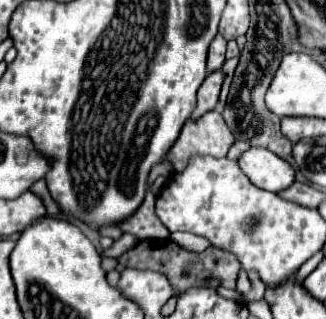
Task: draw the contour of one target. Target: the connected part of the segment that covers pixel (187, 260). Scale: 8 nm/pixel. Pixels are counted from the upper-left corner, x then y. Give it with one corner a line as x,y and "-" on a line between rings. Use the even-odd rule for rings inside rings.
154,239
154,241
140,241
134,249
126,251
124,255
118,257
118,263
122,263
128,269
142,269
142,271
158,271
168,277
172,289
174,289
174,299
180,297
186,289
192,287
226,287
226,289
236,289
236,279
240,271
240,263
234,255
228,251
208,247
202,253
192,253
176,245
172,239

